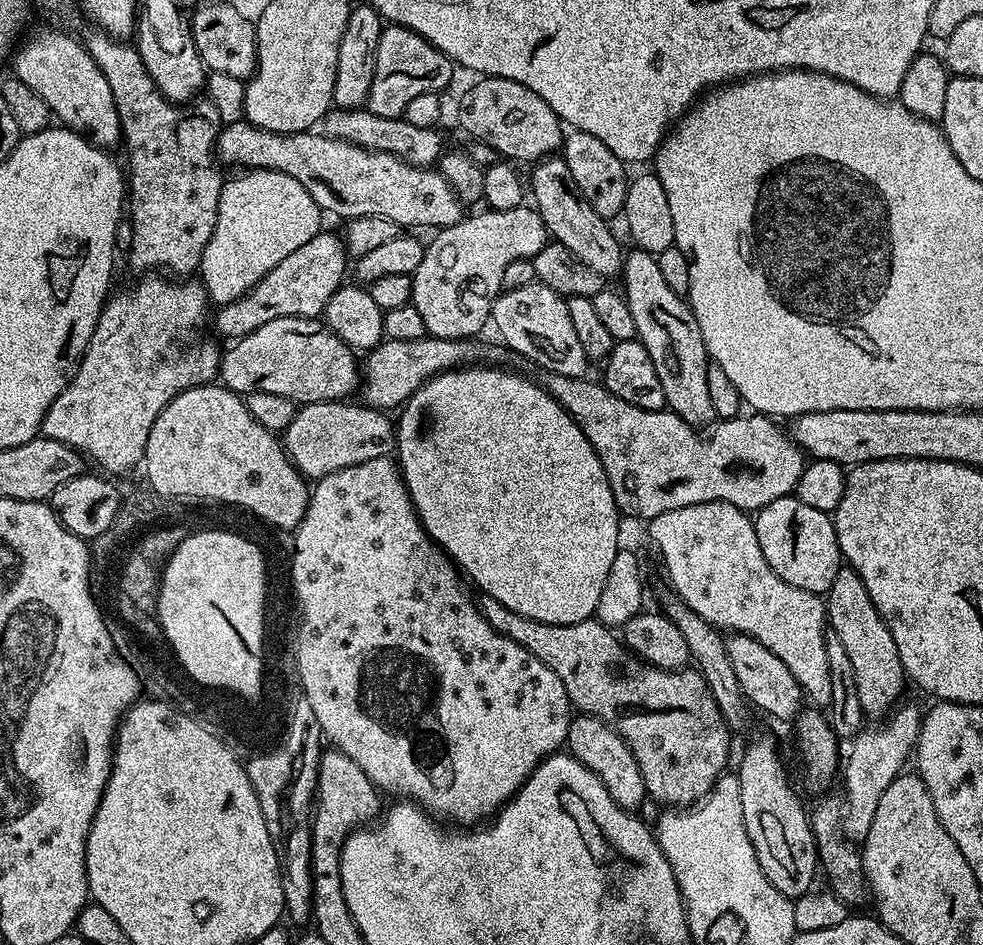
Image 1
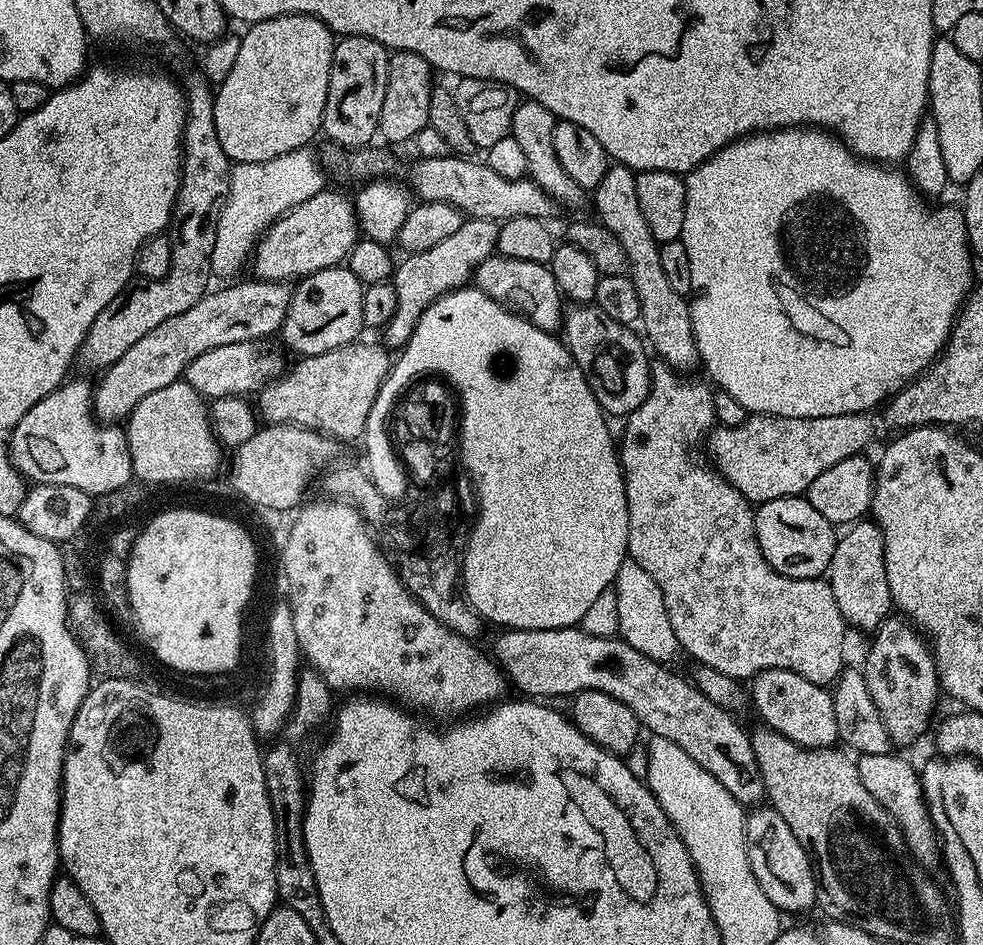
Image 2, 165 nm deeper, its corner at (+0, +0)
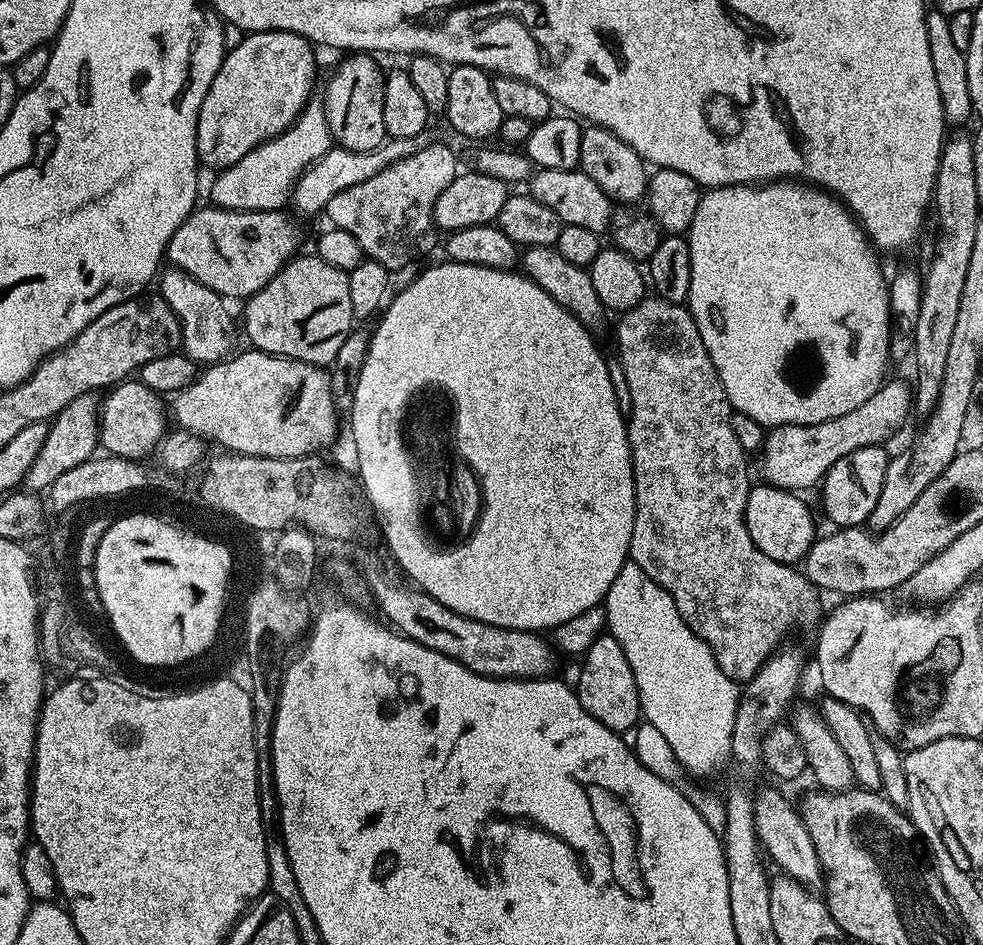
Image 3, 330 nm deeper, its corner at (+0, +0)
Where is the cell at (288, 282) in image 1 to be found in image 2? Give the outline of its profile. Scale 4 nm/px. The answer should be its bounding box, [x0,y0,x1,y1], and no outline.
[92,278,292,424]

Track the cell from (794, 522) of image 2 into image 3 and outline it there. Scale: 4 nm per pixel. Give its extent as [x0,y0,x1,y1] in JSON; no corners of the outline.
[744,482,818,565]

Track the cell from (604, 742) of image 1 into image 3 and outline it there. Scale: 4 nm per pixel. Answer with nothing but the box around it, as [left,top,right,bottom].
[575,634,641,734]

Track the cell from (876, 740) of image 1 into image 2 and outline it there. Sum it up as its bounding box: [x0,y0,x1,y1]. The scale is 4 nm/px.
[862,614,942,745]

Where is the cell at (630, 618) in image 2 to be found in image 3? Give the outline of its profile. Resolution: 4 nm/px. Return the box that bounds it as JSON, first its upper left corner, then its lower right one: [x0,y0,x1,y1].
[602,563,742,776]

